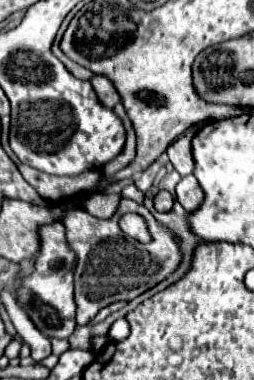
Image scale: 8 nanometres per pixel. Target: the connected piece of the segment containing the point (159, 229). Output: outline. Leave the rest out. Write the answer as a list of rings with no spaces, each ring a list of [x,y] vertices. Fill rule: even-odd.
[[[122,199],[118,211],[114,213],[112,219],[96,219],[88,215],[84,209],[76,207],[72,209],[62,223],[66,225],[66,235],[70,247],[78,255],[78,265],[76,265],[76,275],[74,275],[74,285],[76,285],[76,321],[78,325],[90,323],[100,309],[114,301],[130,301],[144,291],[152,289],[166,277],[170,277],[178,265],[182,263],[182,251],[180,251],[180,239],[162,223],[154,219],[154,215],[140,203],[132,199]],[[122,213],[140,213],[148,221],[148,229],[152,231],[152,241],[150,243],[140,243],[128,235],[122,233],[118,227],[118,221]]]

